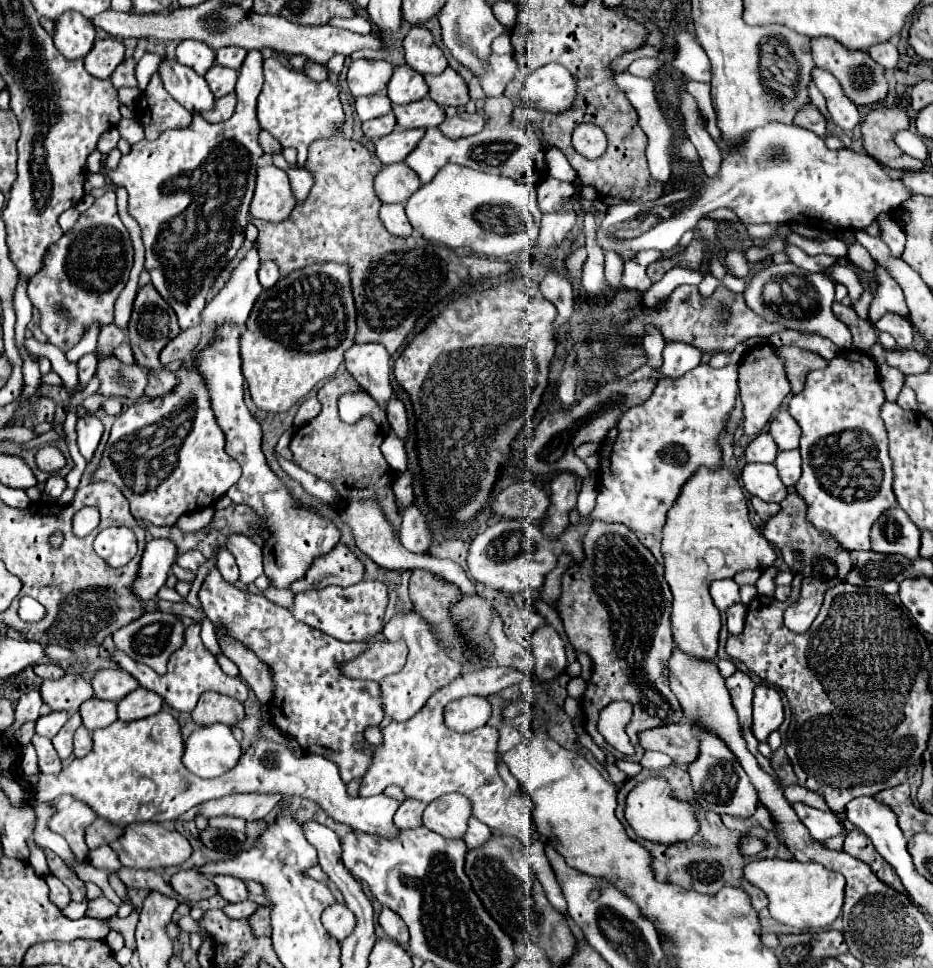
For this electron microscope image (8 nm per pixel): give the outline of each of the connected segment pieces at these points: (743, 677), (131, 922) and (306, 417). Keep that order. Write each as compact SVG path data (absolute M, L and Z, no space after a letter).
M737 670L737 672L735 672L733 676L729 676L725 682L727 682L729 694L731 694L731 700L733 700L733 708L735 708L737 716L739 716L741 732L743 732L743 738L745 738L745 742L747 742L749 752L757 758L759 766L779 784L779 778L777 778L777 774L775 774L771 762L769 762L765 756L759 754L759 750L757 750L759 742L753 738L753 732L751 732L751 700L753 700L753 688L755 688L753 680L749 678L749 674Z
M131 912L127 918L117 918L117 916L107 918L107 926L109 926L111 930L121 932L121 934L123 934L123 938L125 938L125 946L129 946L131 950L135 948L135 936L133 936L133 934L135 934L137 918L139 918L139 914L137 914L137 912Z
M307 398L307 400L299 406L299 410L297 410L293 426L295 426L295 428L305 426L305 424L311 422L319 412L321 412L321 404L319 404L319 400L317 400L317 398Z

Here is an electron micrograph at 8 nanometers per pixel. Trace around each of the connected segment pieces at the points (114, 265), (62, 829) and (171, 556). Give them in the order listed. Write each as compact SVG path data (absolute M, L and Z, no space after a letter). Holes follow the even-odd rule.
M107 190L87 212L81 214L71 232L65 232L59 242L49 246L47 266L35 274L27 286L29 300L41 310L41 330L49 342L67 352L81 340L91 322L97 320L101 326L113 322L113 306L129 280L131 266L131 238L117 216L115 190ZM57 302L67 308L73 318L71 322L55 312Z
M69 794L55 798L51 802L51 808L55 810L55 814L49 820L49 830L57 832L59 836L63 836L67 840L67 844L71 846L77 860L81 860L81 862L87 860L89 848L85 844L83 834L85 834L85 828L97 818L95 812L87 804L75 800Z
M151 540L145 546L137 578L131 592L139 602L149 602L165 584L171 564L177 560L177 548L169 540Z

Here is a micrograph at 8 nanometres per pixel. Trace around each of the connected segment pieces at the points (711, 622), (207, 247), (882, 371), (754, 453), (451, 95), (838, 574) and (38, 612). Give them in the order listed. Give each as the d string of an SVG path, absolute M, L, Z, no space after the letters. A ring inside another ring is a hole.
M721 466L717 472L699 470L699 474L695 474L695 478L687 482L687 486L683 486L679 494L679 502L675 502L675 506L667 514L661 552L665 558L665 580L673 592L671 624L673 624L675 648L695 660L713 662L717 658L721 616L709 596L709 584L717 578L733 578L735 572L741 572L745 568L765 570L775 560L773 546L751 526L745 494L739 482L731 476L731 472L725 466Z
M259 50L247 52L247 58L239 70L237 110L227 122L209 124L201 114L193 114L193 122L187 128L165 130L157 140L143 140L131 146L131 152L121 158L115 170L109 170L103 162L107 178L113 186L121 186L129 194L129 214L139 222L145 244L145 268L151 274L151 284L177 312L181 330L187 330L201 322L207 292L211 290L217 274L237 254L245 238L245 226L249 220L249 204L253 198L257 160L263 156L263 148L257 140L257 96L263 86L263 54Z
M881 364L879 366L879 382L885 390L887 400L895 402L903 388L903 372L899 372L897 368L891 368L889 364Z
M767 432L755 436L745 448L747 462L773 462L775 456L777 456L777 446Z
M447 68L439 76L425 76L425 82L429 86L429 98L443 108L447 106L459 108L471 100L467 94L467 84L453 68Z
M793 492L789 494L783 502L781 502L781 512L765 522L763 528L763 536L775 546L779 548L781 556L786 564L797 572L803 572L803 588L801 588L801 596L795 604L791 604L785 610L785 626L797 634L803 634L809 630L809 626L813 624L813 620L817 618L821 604L823 604L823 594L825 590L829 590L831 586L839 584L845 576L847 570L851 570L851 558L849 552L843 550L841 546L835 546L835 542L831 542L829 534L823 534L819 530L815 530L807 520L805 520L805 502ZM793 550L799 550L803 554L803 562L799 564L795 560Z
M23 596L19 602L19 616L25 622L39 622L45 618L45 608L31 596Z

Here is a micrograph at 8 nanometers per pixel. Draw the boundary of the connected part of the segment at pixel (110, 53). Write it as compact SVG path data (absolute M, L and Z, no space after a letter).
M115 38L97 40L91 52L85 56L85 68L95 78L111 78L115 68L123 62L123 44Z

